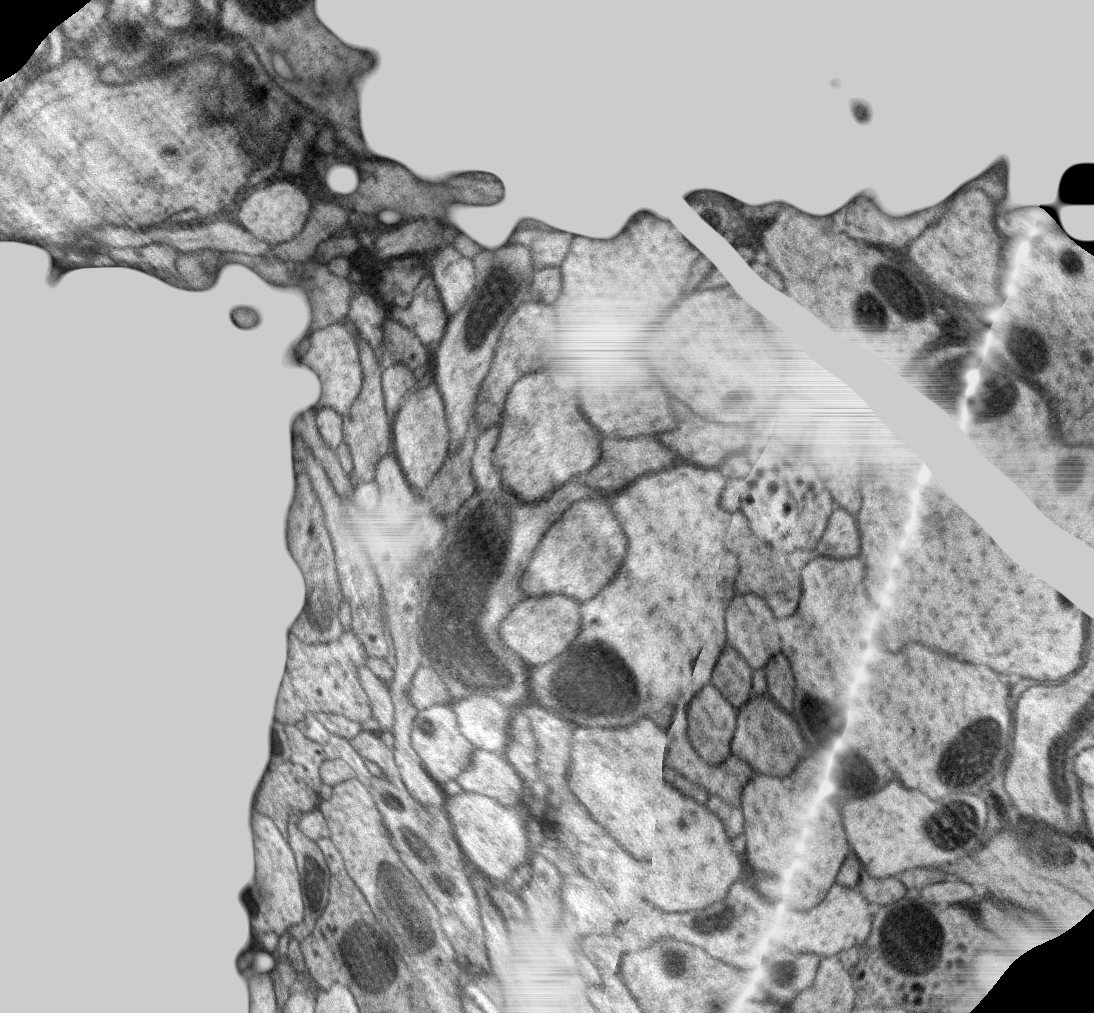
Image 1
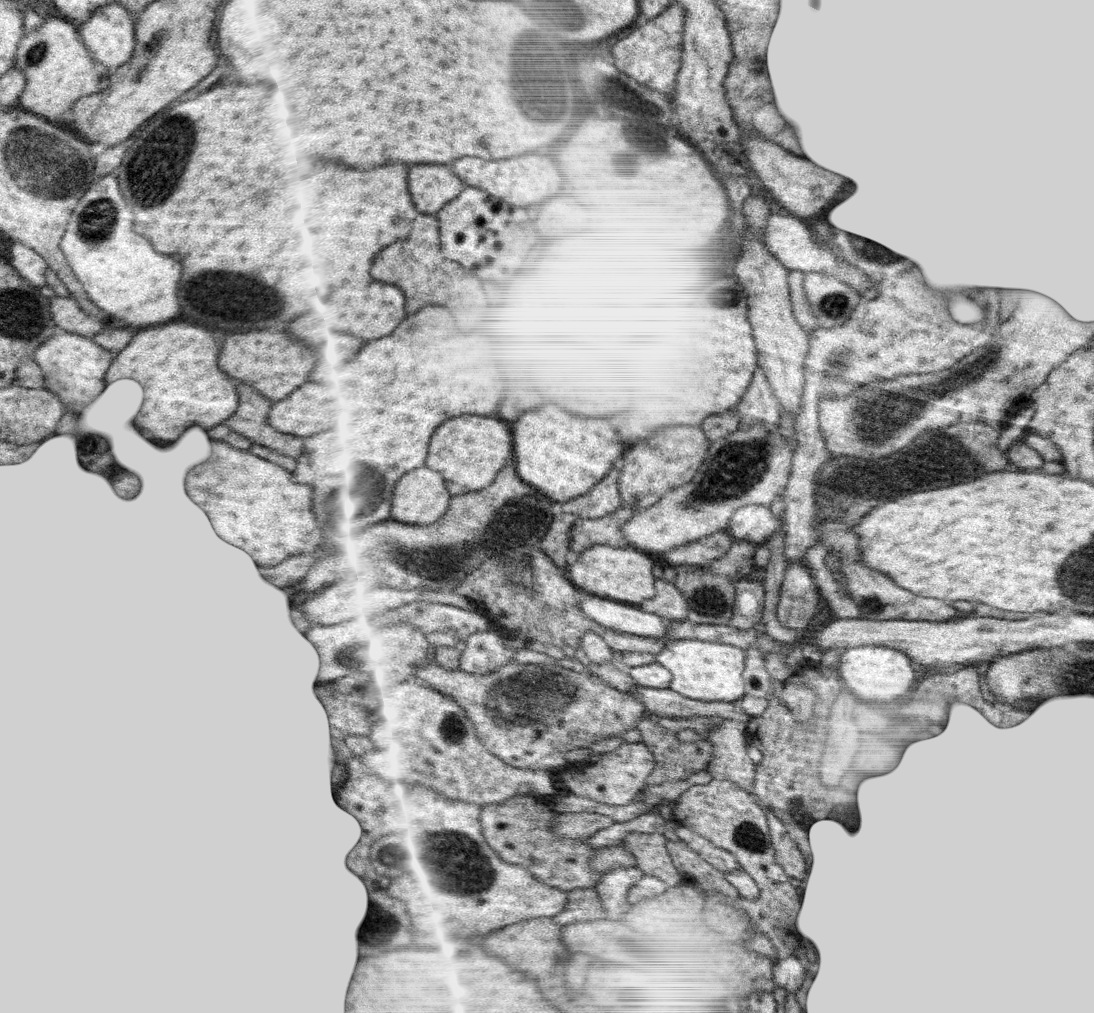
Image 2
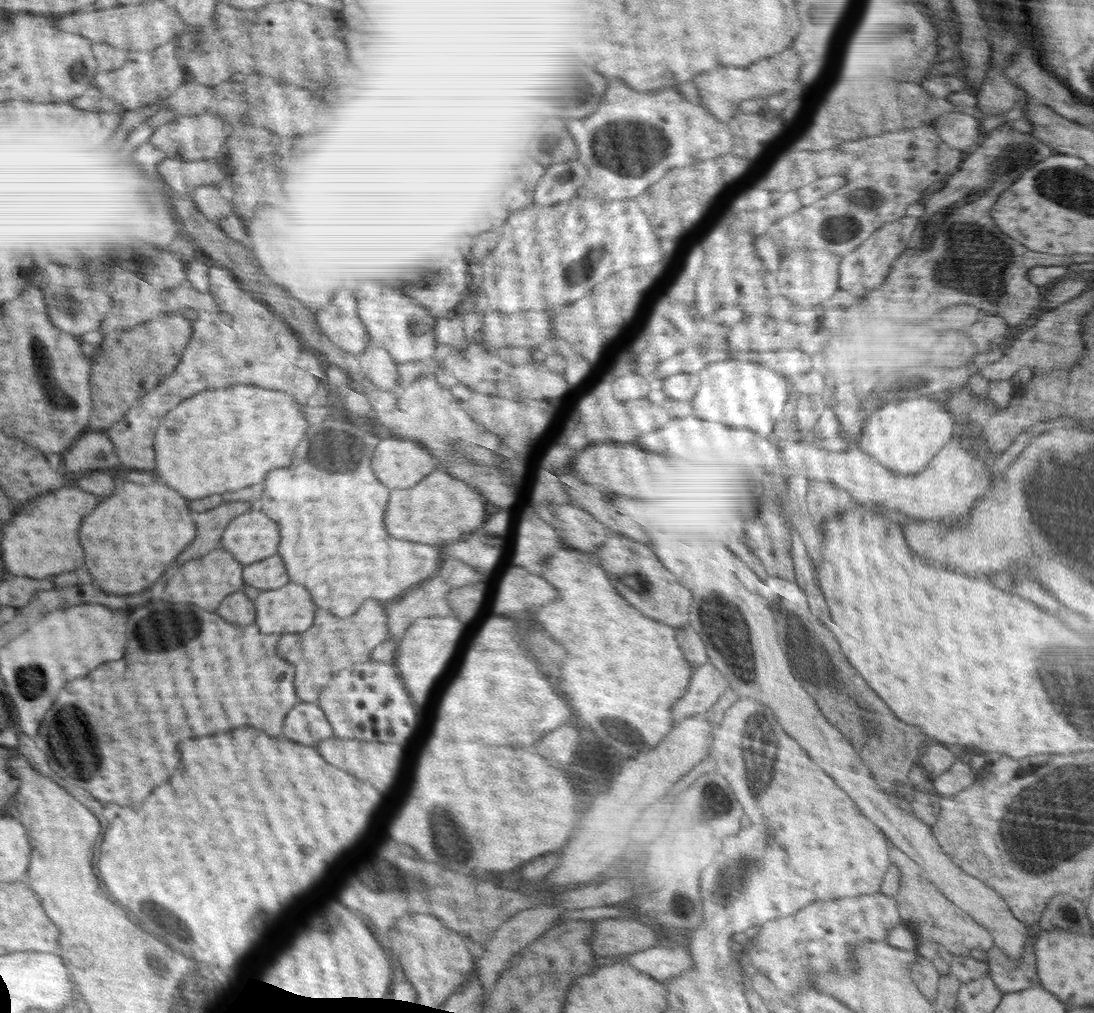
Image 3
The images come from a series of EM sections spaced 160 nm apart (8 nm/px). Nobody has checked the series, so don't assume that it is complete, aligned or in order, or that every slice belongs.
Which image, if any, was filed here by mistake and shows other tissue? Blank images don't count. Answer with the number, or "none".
none

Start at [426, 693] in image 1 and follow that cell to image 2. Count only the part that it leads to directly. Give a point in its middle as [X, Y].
[401, 647]

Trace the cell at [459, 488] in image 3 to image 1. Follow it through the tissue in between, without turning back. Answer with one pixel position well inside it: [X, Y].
[581, 556]

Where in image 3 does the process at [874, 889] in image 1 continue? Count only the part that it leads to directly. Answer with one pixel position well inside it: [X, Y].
[15, 591]

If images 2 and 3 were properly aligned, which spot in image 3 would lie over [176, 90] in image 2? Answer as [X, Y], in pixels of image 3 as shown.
[74, 803]

